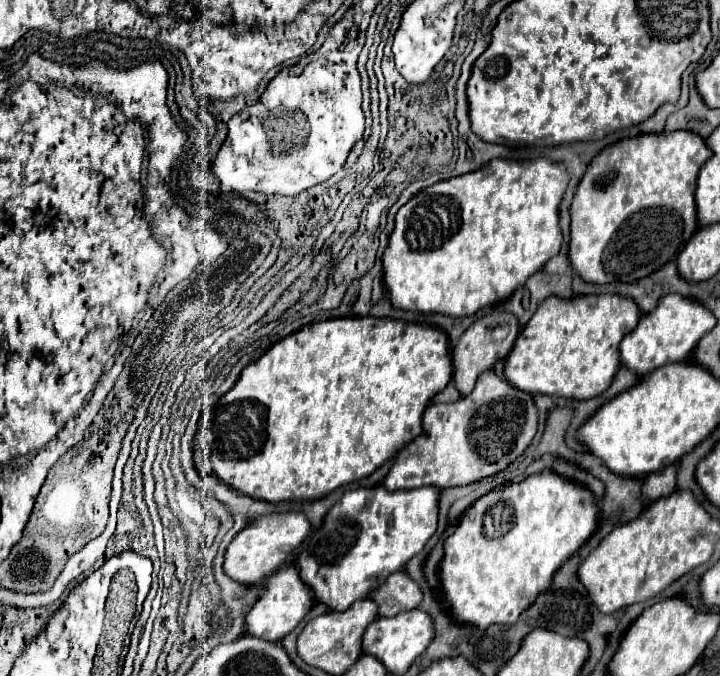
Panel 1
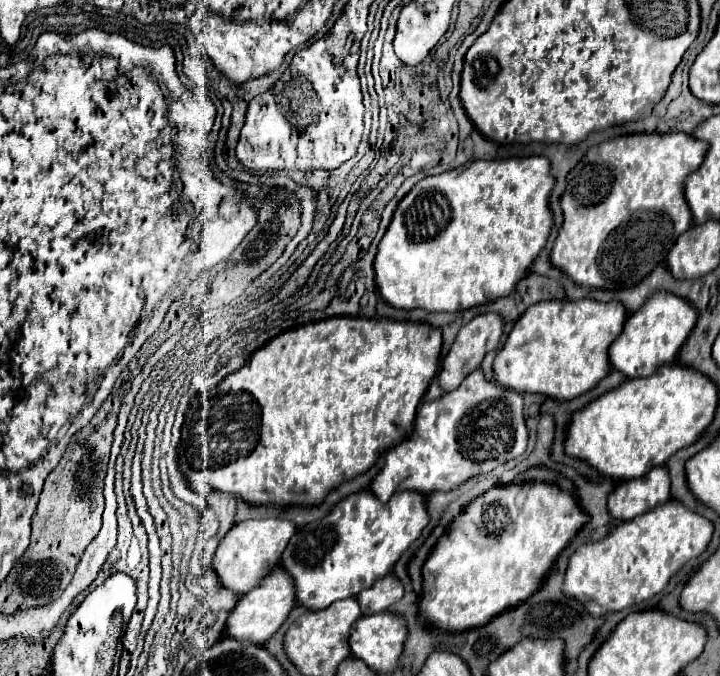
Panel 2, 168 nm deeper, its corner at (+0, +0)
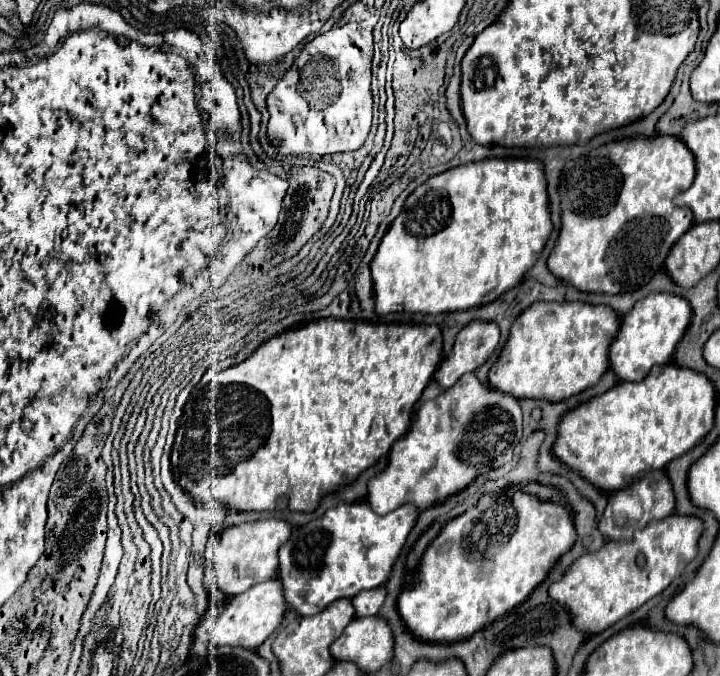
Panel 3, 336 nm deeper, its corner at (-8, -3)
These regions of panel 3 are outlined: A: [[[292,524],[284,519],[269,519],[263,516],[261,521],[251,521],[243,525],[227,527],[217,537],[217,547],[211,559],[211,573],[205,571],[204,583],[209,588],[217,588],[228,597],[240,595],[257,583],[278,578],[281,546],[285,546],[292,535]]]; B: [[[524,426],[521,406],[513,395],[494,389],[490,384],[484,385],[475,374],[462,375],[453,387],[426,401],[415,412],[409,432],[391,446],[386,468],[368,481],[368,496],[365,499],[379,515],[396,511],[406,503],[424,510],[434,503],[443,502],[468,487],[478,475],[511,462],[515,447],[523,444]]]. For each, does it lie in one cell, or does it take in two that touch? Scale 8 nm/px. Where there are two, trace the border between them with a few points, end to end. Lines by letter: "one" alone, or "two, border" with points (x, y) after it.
A: one
B: one

